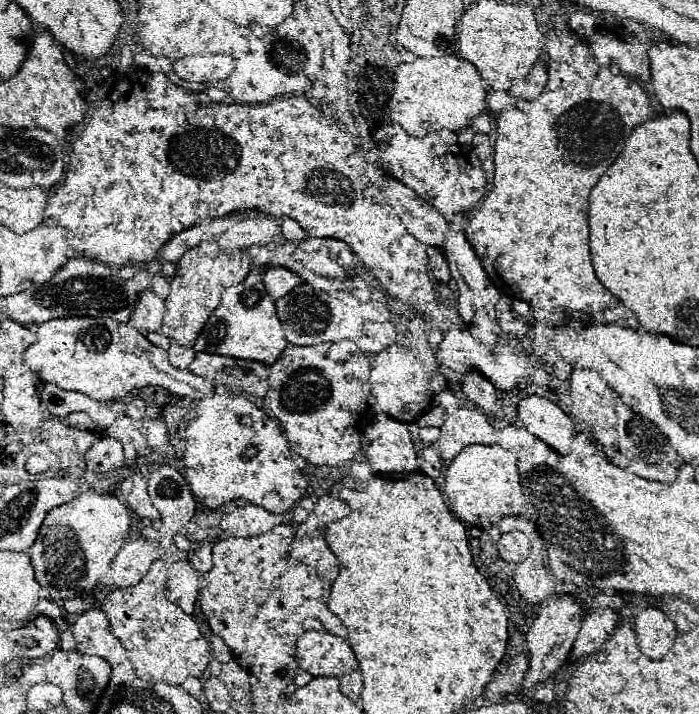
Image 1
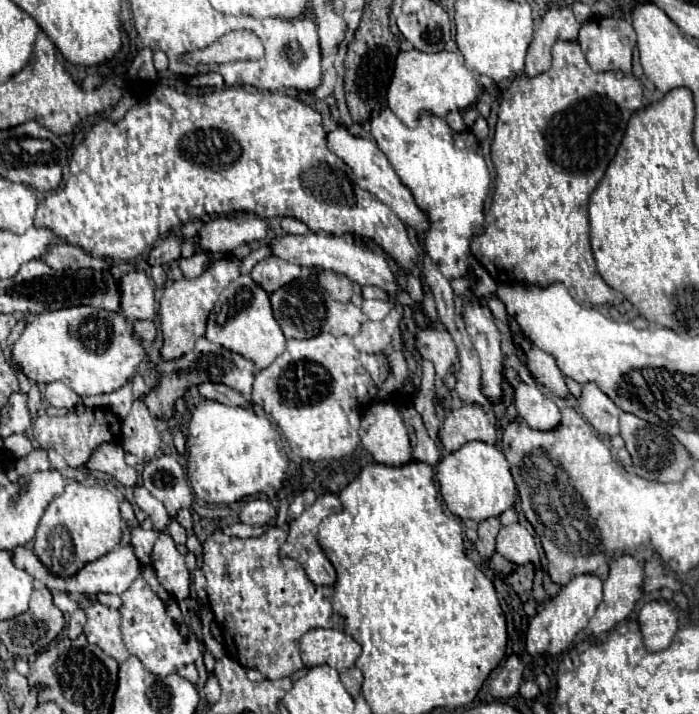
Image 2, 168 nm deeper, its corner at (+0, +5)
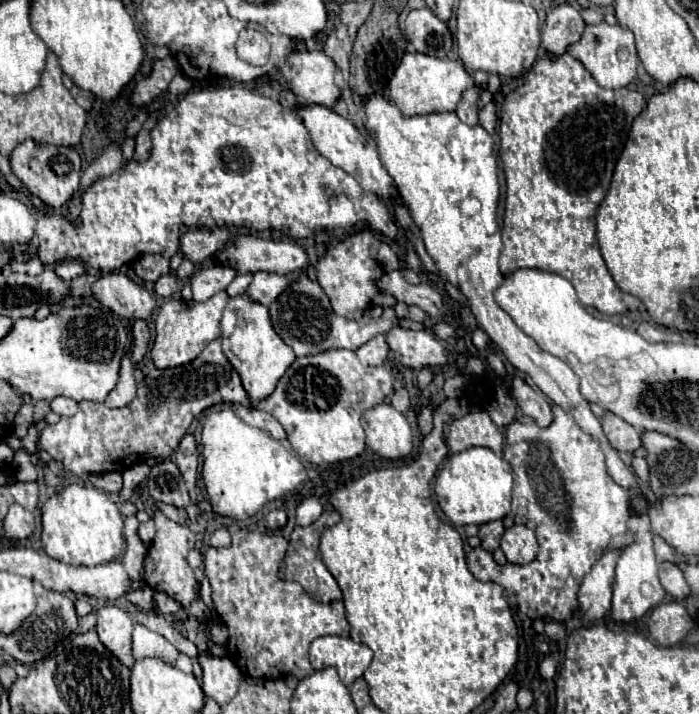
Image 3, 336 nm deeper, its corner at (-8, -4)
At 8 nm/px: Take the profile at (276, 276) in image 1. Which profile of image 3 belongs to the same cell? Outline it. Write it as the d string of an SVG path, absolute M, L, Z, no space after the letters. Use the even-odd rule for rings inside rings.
M256 272L248 290L246 290L246 296L252 298L252 302L260 302L264 306L268 306L270 302L274 302L282 290L290 284L290 280L286 280L284 276L280 274L270 274L270 272Z

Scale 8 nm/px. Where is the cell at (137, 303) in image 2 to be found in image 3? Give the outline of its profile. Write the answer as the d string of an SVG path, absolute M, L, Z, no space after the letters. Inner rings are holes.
M124 274L100 276L90 288L102 306L110 308L114 314L126 320L146 320L152 316L152 310L156 306L154 296Z

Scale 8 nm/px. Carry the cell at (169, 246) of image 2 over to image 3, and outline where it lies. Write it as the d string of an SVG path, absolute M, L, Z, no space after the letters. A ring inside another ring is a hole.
M146 254L144 258L138 258L132 264L132 268L134 268L138 278L148 280L148 282L156 282L162 274L170 272L168 260L164 256L160 256L160 254Z

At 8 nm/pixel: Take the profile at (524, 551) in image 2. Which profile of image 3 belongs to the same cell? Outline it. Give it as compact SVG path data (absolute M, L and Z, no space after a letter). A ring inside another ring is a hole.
M514 524L512 528L508 528L504 532L500 548L506 554L508 562L528 564L528 562L532 562L536 558L538 542L536 542L536 536L534 536L534 532L530 528Z

